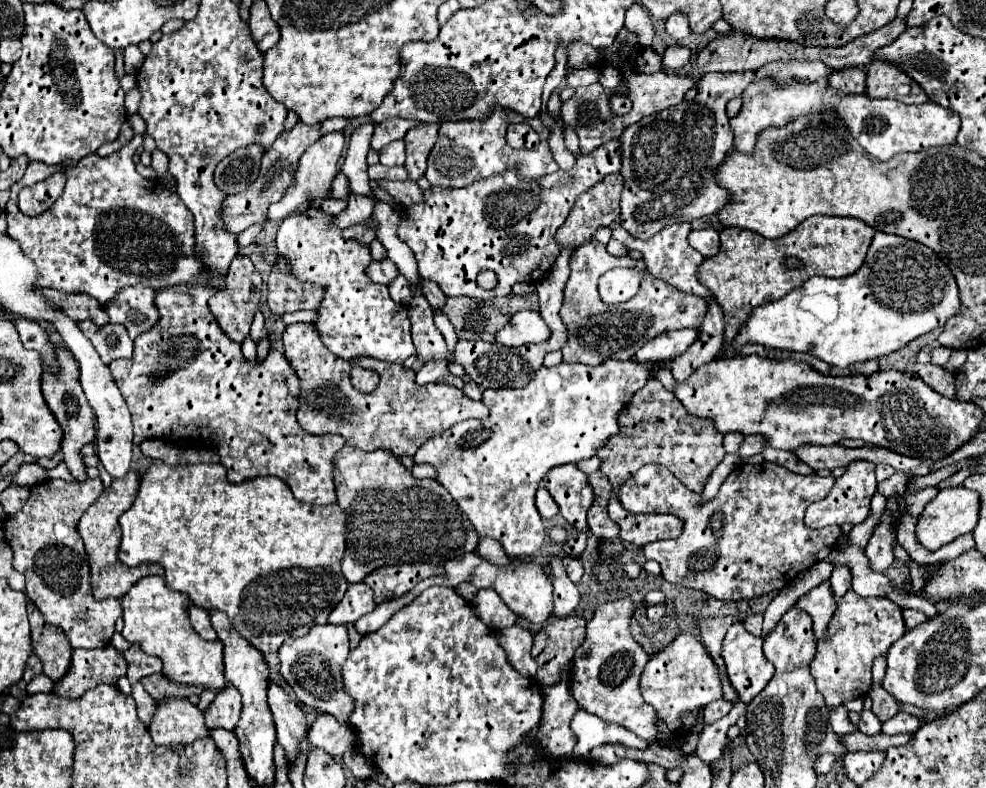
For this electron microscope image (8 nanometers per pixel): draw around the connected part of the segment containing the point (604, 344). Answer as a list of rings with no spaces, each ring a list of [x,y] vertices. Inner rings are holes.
[[[584,243],[576,249],[570,259],[570,279],[564,291],[564,303],[560,309],[560,317],[568,327],[568,343],[562,347],[566,363],[584,363],[584,365],[598,365],[604,359],[618,359],[628,361],[632,355],[650,339],[660,333],[684,327],[700,327],[706,315],[706,301],[698,295],[682,293],[670,287],[662,279],[654,279],[648,275],[646,265],[642,261],[626,257],[612,257],[602,243]],[[614,267],[632,267],[644,273],[640,283],[640,291],[626,303],[620,305],[606,305],[598,295],[598,277],[604,275],[608,269]]]

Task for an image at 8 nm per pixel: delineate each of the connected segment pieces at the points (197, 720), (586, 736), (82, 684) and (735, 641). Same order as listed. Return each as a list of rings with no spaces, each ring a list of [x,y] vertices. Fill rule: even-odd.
[[[168,697],[156,701],[156,713],[148,725],[148,733],[158,745],[192,743],[208,733],[204,713],[186,697]]]
[[[578,709],[578,713],[574,713],[572,731],[578,737],[578,743],[574,747],[572,757],[584,759],[584,761],[588,759],[590,749],[596,747],[596,745],[622,743],[622,745],[636,747],[636,749],[642,749],[642,747],[648,745],[646,741],[642,741],[636,735],[632,735],[632,731],[616,727],[612,723],[604,723],[600,717],[596,717],[596,715],[592,715],[592,713],[584,711],[584,709]]]
[[[112,645],[100,647],[96,651],[76,651],[72,657],[72,665],[68,671],[68,679],[56,683],[56,691],[62,685],[62,691],[66,689],[70,695],[76,693],[84,695],[88,689],[94,689],[102,683],[116,685],[116,681],[126,675],[126,661],[124,657],[114,651]],[[72,677],[78,677],[78,685],[72,685]],[[68,683],[68,685],[66,685]]]
[[[734,623],[722,647],[722,657],[730,683],[740,695],[742,703],[752,701],[772,679],[772,663],[760,649],[760,637],[750,635],[742,623]]]

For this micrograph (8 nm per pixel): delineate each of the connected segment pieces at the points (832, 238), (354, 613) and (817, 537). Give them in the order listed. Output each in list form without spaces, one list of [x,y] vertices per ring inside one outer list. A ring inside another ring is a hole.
[[[824,215],[808,217],[794,231],[774,241],[768,241],[762,235],[748,229],[726,227],[720,233],[722,239],[720,253],[704,259],[704,263],[700,265],[700,281],[710,289],[716,301],[720,301],[726,313],[726,333],[722,349],[724,357],[752,355],[752,353],[764,357],[766,353],[766,349],[760,345],[748,345],[740,353],[732,351],[730,343],[736,337],[742,321],[748,317],[734,313],[750,313],[750,309],[762,305],[764,301],[780,299],[794,287],[800,287],[812,275],[848,277],[856,273],[866,259],[866,251],[870,247],[874,233],[876,229],[872,229],[860,219],[824,217]]]
[[[366,583],[350,585],[344,599],[330,613],[328,623],[334,623],[334,625],[356,623],[362,615],[370,613],[374,607],[376,605],[372,601],[372,589]]]
[[[762,463],[762,465],[738,465],[732,475],[722,483],[720,493],[712,503],[700,505],[700,495],[688,491],[664,465],[644,465],[640,467],[620,491],[620,503],[632,513],[672,513],[684,521],[684,533],[672,541],[656,541],[644,547],[646,559],[660,565],[662,577],[668,583],[692,587],[720,601],[742,601],[766,595],[770,591],[780,591],[786,587],[800,571],[812,567],[814,563],[826,559],[836,545],[842,529],[826,527],[812,531],[804,527],[804,511],[810,503],[824,499],[834,485],[834,477],[824,475],[796,475],[782,465]],[[630,491],[636,491],[636,503],[630,507]]]

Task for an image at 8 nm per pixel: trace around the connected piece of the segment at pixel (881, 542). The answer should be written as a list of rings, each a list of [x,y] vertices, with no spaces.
[[[884,511],[880,525],[874,529],[874,535],[872,535],[872,539],[868,541],[868,547],[866,547],[866,557],[868,557],[870,569],[874,573],[882,573],[884,569],[888,569],[892,565],[892,561],[894,561],[892,547],[894,547],[892,523],[890,523],[888,511]]]

